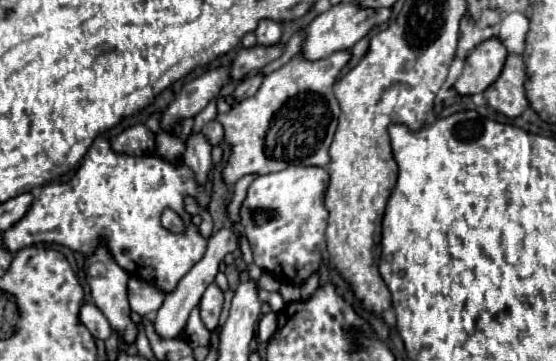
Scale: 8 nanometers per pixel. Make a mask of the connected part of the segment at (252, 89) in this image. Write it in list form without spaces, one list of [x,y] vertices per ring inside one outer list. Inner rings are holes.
[[[259,72],[259,74],[255,74],[255,76],[251,76],[251,78],[243,80],[243,82],[235,88],[233,96],[235,96],[237,100],[245,100],[245,98],[253,96],[253,94],[259,90],[259,86],[261,86],[261,82],[263,82],[263,78],[265,78],[265,74],[263,74],[263,72]]]

